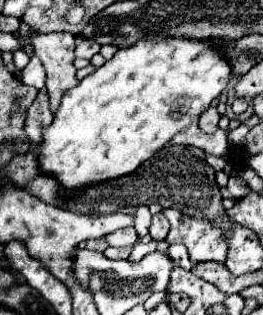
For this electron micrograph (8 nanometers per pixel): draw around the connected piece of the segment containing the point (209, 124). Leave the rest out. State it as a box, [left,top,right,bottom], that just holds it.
[199,107,219,133]

